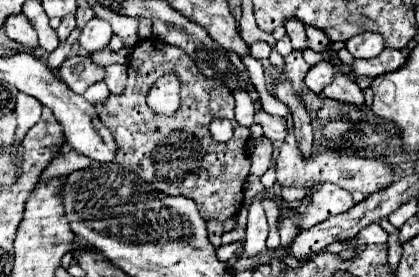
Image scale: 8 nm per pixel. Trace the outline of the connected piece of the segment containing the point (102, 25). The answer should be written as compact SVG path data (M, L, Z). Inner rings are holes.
M92 18L80 32L80 38L78 38L78 44L80 48L88 50L90 54L108 46L112 38L112 30L110 30L110 24L106 20L100 20L100 18Z

